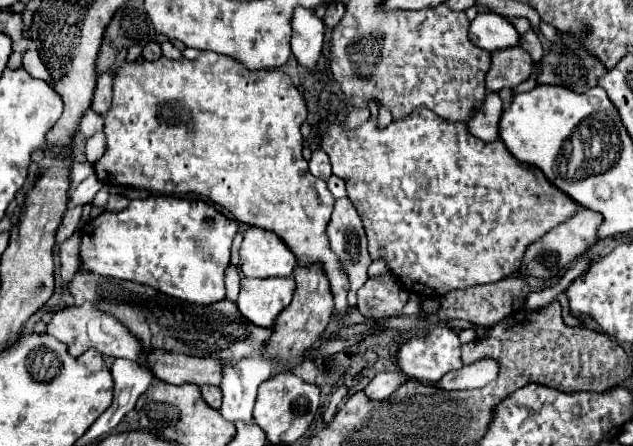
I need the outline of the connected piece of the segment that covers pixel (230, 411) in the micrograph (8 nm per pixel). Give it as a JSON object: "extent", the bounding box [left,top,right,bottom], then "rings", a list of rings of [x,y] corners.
{"extent":[220,357,282,423],"rings":[[[246,357],[238,361],[224,361],[226,371],[220,383],[222,407],[220,413],[226,421],[252,423],[252,407],[256,391],[262,381],[280,371],[282,363],[272,363],[262,357]]]}

